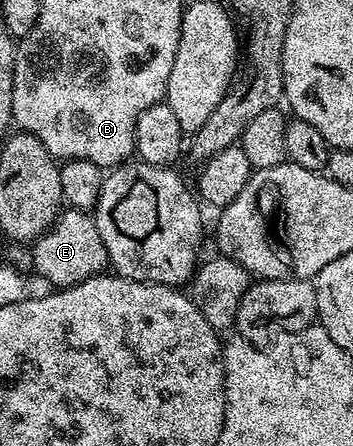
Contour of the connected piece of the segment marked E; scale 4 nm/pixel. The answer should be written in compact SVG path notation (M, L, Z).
M65 208L56 221L36 238L31 249L31 268L53 287L75 285L78 281L99 277L110 265L106 243L102 243L102 235L98 235L95 216L83 209Z

